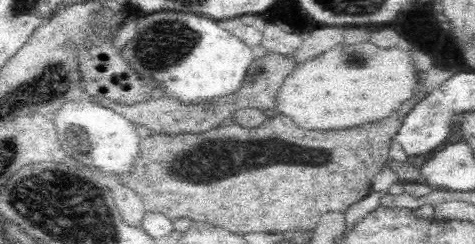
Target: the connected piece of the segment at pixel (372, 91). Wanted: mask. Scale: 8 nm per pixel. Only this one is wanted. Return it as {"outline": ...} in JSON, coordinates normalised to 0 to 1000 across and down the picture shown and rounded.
{"outline":[[[779,164],[752,180],[709,180],[693,193],[659,234],[629,246],[617,291],[608,291],[583,381],[579,381],[579,434],[583,455],[604,471],[621,512],[638,529],[709,529],[714,520],[739,520],[764,496],[794,496],[815,480],[823,455],[832,455],[840,430],[861,406],[874,373],[874,332],[880,324],[880,283],[869,270],[876,254],[874,213],[853,213],[836,193],[798,193]]]}

